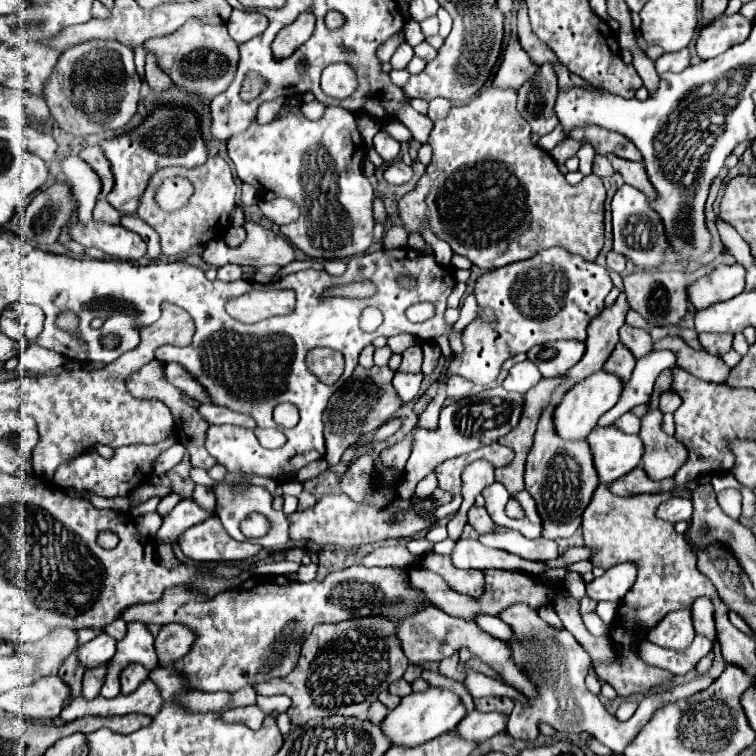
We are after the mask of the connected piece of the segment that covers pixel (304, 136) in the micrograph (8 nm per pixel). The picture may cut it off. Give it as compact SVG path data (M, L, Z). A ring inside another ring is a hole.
M328 107L324 117L318 121L306 119L300 111L286 111L266 125L252 121L246 131L228 139L228 155L234 161L242 183L256 183L260 199L288 197L300 205L300 219L296 223L282 225L280 231L294 247L302 249L314 259L346 259L356 253L366 253L374 241L374 187L362 175L364 147L358 133L360 131L354 113L342 107Z

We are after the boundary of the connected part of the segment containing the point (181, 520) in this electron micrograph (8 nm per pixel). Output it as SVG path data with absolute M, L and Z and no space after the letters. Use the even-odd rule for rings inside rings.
M182 499L168 515L164 515L164 523L158 529L156 541L166 543L166 545L176 545L180 535L186 529L190 529L192 525L208 519L210 513L214 513L214 511L208 511L208 509L200 507L194 499Z

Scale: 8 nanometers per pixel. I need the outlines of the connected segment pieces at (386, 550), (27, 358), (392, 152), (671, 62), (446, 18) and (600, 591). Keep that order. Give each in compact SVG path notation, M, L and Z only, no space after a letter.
M384 545L384 547L378 547L376 551L372 551L370 555L362 557L362 561L358 561L358 565L404 569L404 567L414 567L416 561L418 559L404 545Z
M28 345L20 355L20 363L26 367L28 373L42 375L42 373L48 373L56 367L62 367L64 357L56 351L48 351L40 345Z
M378 131L374 137L374 149L384 161L392 161L400 153L400 143L390 135L386 135L384 131Z
M682 49L676 53L664 53L660 59L656 59L656 71L658 73L666 73L666 71L674 71L680 73L690 65L690 51Z
M442 7L437 11L437 16L440 21L440 27L439 27L439 35L445 39L452 28L452 17L449 15L449 13Z
M622 563L608 569L602 577L596 577L588 583L588 597L594 601L612 601L620 603L624 595L630 591L630 585L636 579L636 565Z

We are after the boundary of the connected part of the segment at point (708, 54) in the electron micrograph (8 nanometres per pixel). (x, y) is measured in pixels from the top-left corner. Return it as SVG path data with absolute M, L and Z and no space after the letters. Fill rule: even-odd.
M742 13L720 15L712 23L708 23L696 41L696 53L700 59L712 59L730 49L732 45L742 43L752 29L752 21L748 21Z

